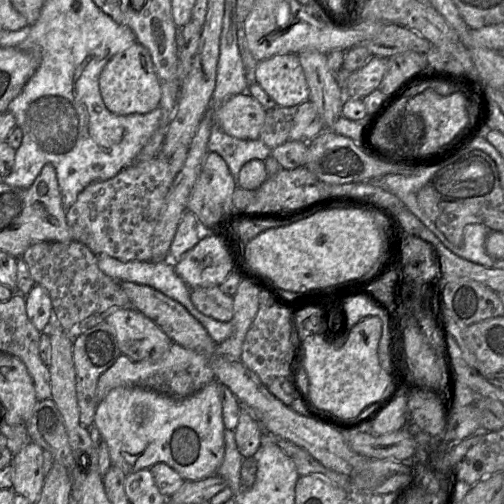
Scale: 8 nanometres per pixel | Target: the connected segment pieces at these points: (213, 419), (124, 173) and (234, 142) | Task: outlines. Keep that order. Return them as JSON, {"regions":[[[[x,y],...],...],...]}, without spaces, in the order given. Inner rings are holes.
{"regions":[[[[214,380],[185,398],[173,398],[136,386],[112,389],[99,402],[94,418],[94,425],[108,445],[112,465],[119,467],[126,476],[143,469],[150,469],[160,462],[173,468],[185,481],[199,481],[215,475],[224,459],[226,429],[218,383]]],[[[160,154],[147,161],[133,162],[108,180],[90,183],[66,212],[73,239],[86,245],[95,255],[107,254],[122,261],[150,261],[152,235],[175,177],[169,158]]],[[[214,123],[207,147],[208,151],[216,152],[225,160],[237,184],[240,170],[245,163],[253,159],[265,161],[272,150],[260,139],[242,140],[232,137]]]]}

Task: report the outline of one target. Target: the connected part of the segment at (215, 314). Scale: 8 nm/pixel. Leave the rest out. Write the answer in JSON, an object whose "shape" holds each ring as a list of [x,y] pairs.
{"shape":[[[219,286],[193,288],[190,298],[194,306],[206,316],[222,322],[233,318],[233,297],[223,293]]]}

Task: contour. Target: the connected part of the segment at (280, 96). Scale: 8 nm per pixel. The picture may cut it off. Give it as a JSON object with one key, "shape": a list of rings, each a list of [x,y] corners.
{"shape":[[[279,54],[258,61],[252,73],[258,83],[280,107],[297,107],[309,100],[309,87],[299,57]]]}

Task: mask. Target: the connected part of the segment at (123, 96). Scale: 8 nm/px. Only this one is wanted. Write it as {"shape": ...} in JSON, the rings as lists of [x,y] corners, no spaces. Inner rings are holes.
{"shape":[[[137,41],[106,63],[99,77],[99,89],[106,108],[116,115],[145,114],[160,107],[160,79],[149,51]]]}

